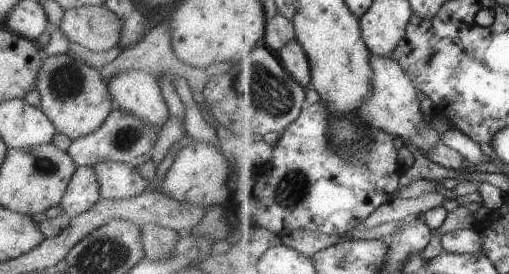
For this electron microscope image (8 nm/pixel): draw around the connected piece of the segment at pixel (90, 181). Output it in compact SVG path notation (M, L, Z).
M78 166L72 173L58 205L63 210L62 214L73 218L91 209L92 205L95 205L99 200L98 185L96 177L92 173L92 166Z

